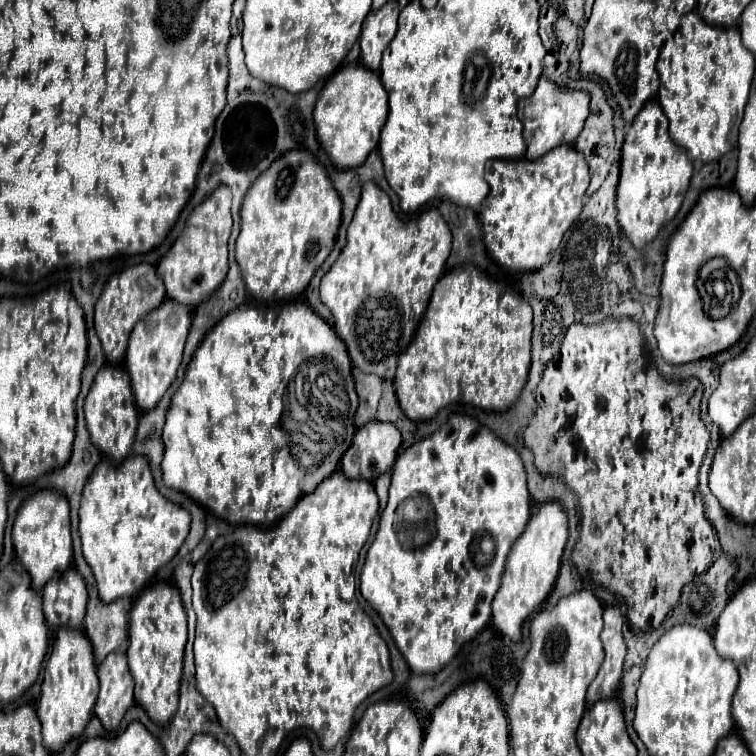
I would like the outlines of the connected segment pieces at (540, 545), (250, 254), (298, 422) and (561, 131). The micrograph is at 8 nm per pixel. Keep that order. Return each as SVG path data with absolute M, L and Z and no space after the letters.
M556 501L540 503L536 513L532 513L522 537L510 549L506 567L502 573L500 589L492 603L492 625L512 641L520 641L522 623L528 615L548 597L554 587L560 569L560 557L568 541L568 515L562 505Z
M288 151L282 157L278 157L270 165L270 169L266 169L266 173L262 173L254 181L254 185L248 189L244 197L240 215L242 215L242 229L236 239L236 261L248 293L266 299L266 291L268 291L268 297L288 299L304 293L316 269L330 255L340 227L342 201L324 165L320 165L310 151Z
M296 299L280 305L242 305L204 337L188 363L184 383L170 399L162 431L164 481L228 523L274 525L302 493L312 493L336 471L356 433L356 405L346 345L308 303Z
M540 77L534 93L526 99L518 101L518 117L524 125L524 141L526 141L526 159L534 161L562 143L574 143L580 135L584 121L590 113L590 93L576 91L568 87L560 87L548 77Z

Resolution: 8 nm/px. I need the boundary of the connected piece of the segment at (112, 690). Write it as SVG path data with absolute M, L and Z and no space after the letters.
M122 651L110 653L110 657L98 667L98 679L100 693L94 713L106 729L112 729L134 703L134 681L128 673L126 655Z

